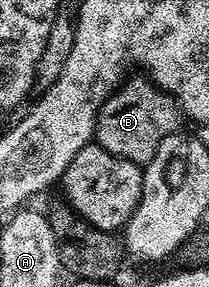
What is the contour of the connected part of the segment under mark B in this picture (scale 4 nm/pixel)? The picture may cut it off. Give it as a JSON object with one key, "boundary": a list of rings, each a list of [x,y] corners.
{"boundary":[[[125,78],[120,86],[100,105],[96,115],[95,142],[102,149],[122,157],[137,165],[147,165],[158,153],[158,145],[166,141],[166,137],[177,134],[181,130],[182,112],[180,104],[162,88],[156,86],[151,79]]]}

